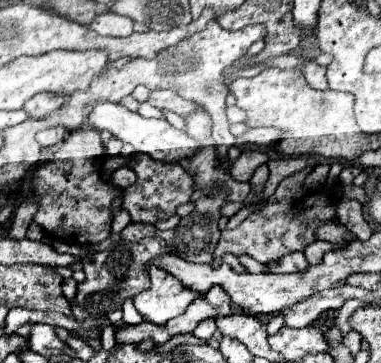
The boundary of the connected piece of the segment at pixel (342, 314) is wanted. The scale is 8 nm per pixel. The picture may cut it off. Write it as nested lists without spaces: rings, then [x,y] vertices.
[[[349,299],[339,309],[335,317],[335,326],[338,327],[343,335],[351,331],[349,318],[360,307],[364,307],[365,302],[358,299]]]

